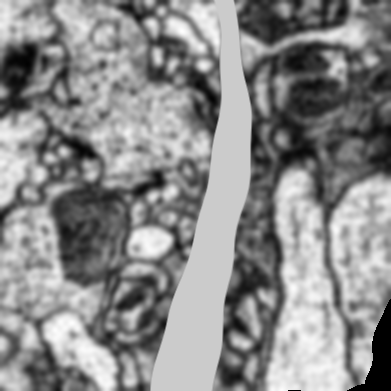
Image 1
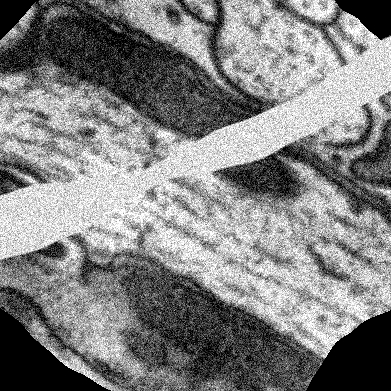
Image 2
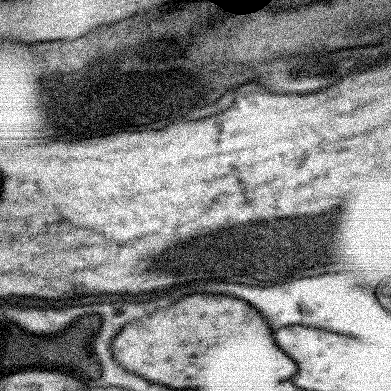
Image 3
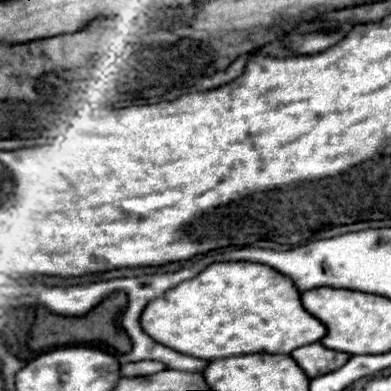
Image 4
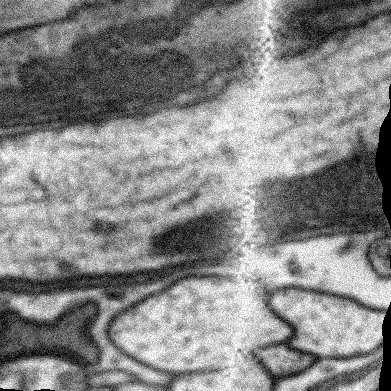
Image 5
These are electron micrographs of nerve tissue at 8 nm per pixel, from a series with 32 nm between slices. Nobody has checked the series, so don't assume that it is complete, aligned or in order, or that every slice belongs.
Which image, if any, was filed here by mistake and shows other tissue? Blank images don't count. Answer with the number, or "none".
1

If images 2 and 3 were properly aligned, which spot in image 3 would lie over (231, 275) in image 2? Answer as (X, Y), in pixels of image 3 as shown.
(133, 158)

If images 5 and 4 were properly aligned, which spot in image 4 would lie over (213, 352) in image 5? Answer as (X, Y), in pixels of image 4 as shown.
(243, 336)

